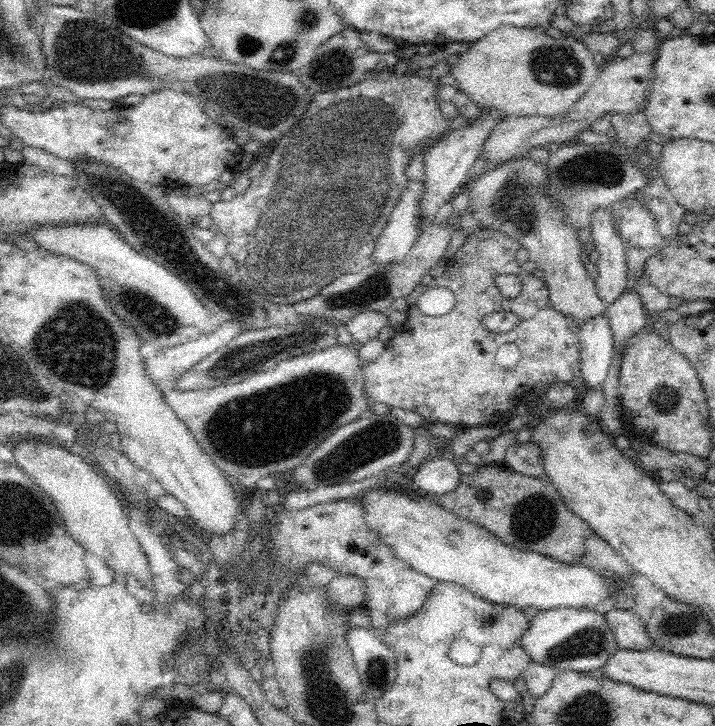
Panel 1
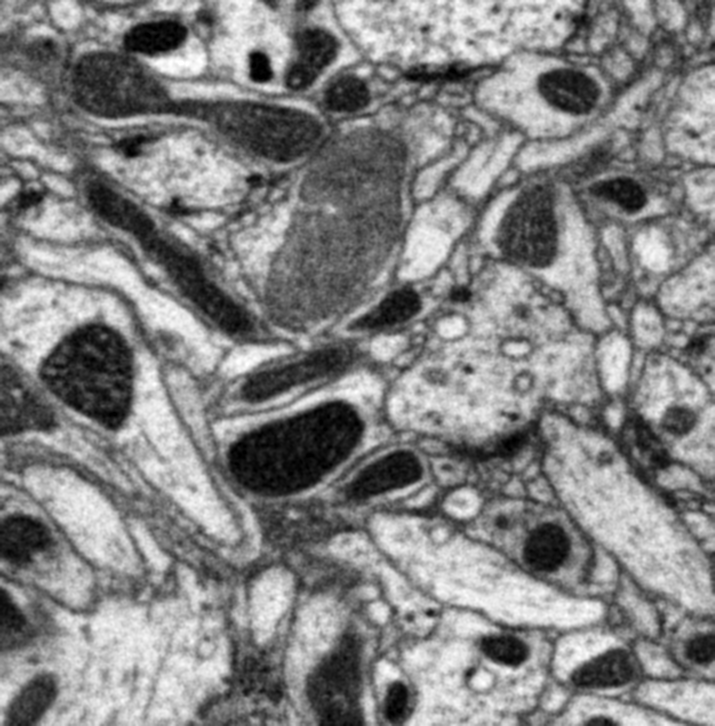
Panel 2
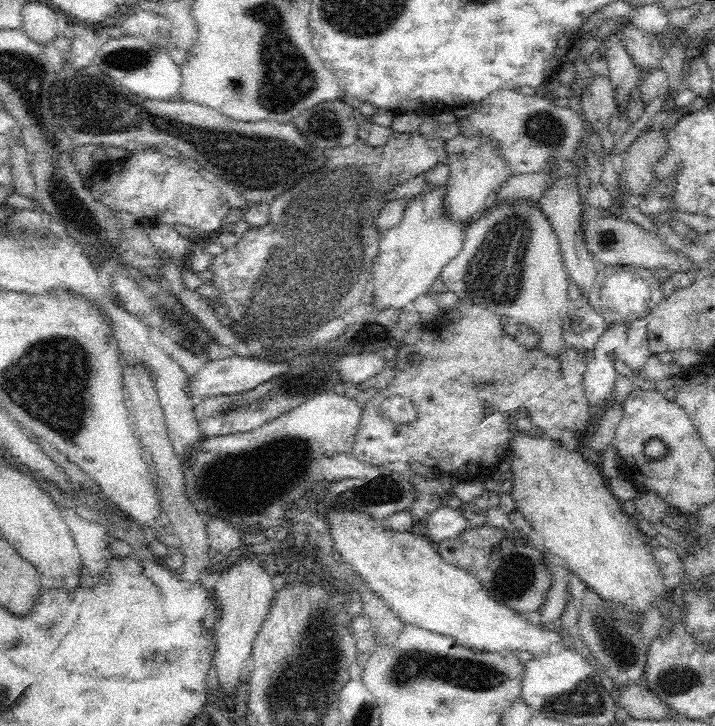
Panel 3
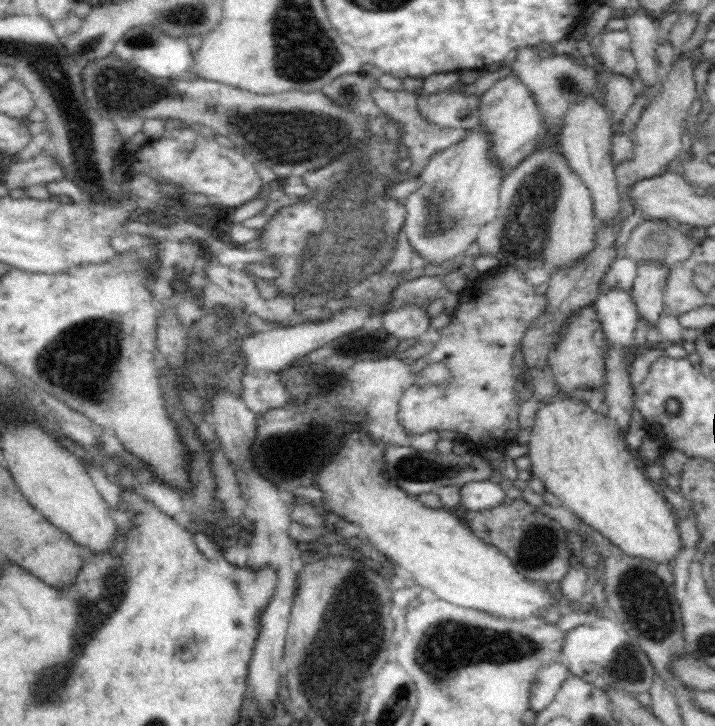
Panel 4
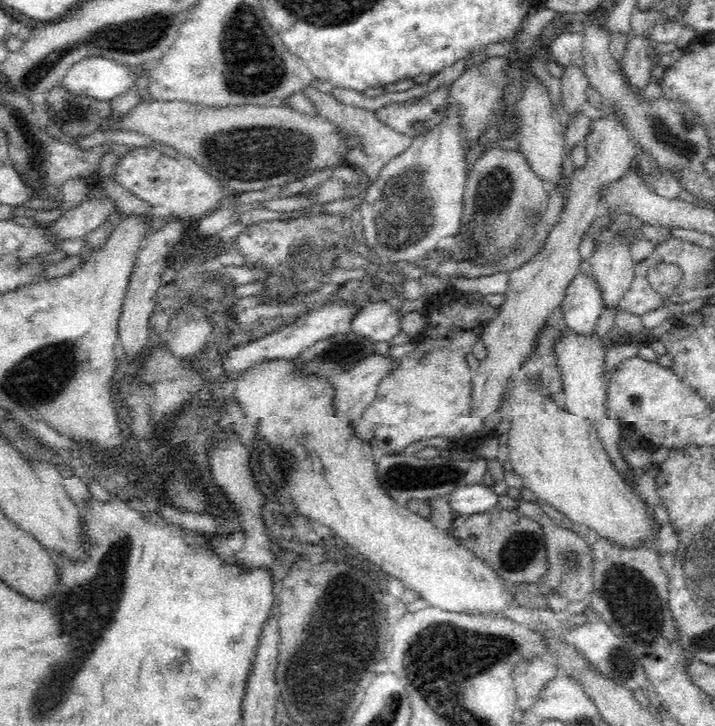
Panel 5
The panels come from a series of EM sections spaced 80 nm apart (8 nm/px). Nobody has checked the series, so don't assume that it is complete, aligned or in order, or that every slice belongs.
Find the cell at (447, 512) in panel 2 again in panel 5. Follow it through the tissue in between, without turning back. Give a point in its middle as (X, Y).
(474, 499)

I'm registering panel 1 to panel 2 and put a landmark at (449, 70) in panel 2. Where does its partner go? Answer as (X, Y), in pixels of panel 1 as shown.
(436, 42)

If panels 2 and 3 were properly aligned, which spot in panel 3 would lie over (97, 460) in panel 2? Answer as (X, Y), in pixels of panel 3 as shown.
(54, 477)

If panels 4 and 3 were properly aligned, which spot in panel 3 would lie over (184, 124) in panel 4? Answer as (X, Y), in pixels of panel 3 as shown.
(159, 146)

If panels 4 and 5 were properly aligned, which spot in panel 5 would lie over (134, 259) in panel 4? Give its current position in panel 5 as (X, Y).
(94, 281)

